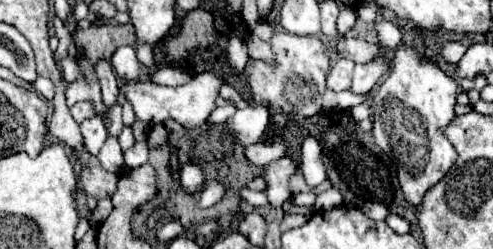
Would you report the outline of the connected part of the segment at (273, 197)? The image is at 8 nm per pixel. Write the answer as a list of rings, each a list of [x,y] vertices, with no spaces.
[[[283,156],[269,166],[265,166],[263,178],[267,183],[266,195],[269,203],[275,208],[281,208],[285,200],[291,198],[291,188],[289,188],[289,178],[297,172],[297,166],[291,158]]]

